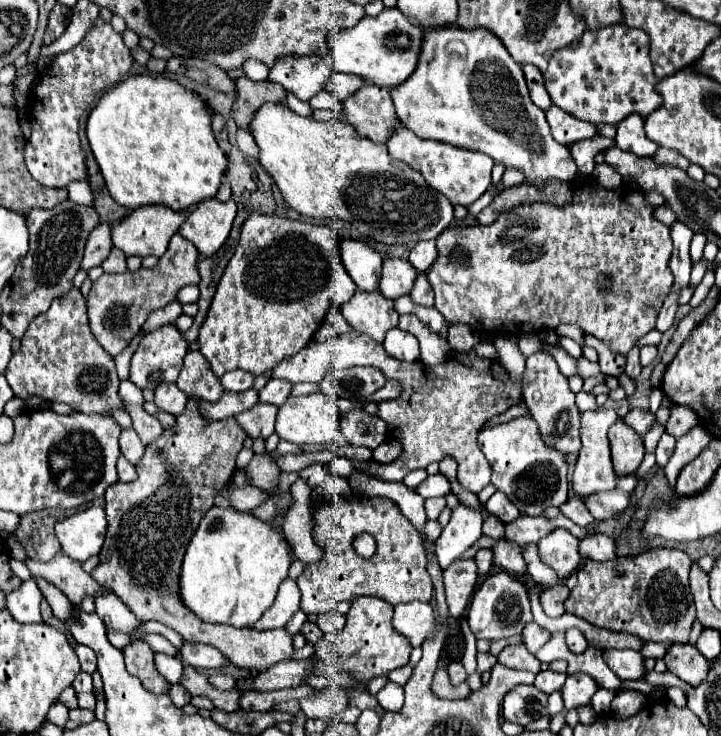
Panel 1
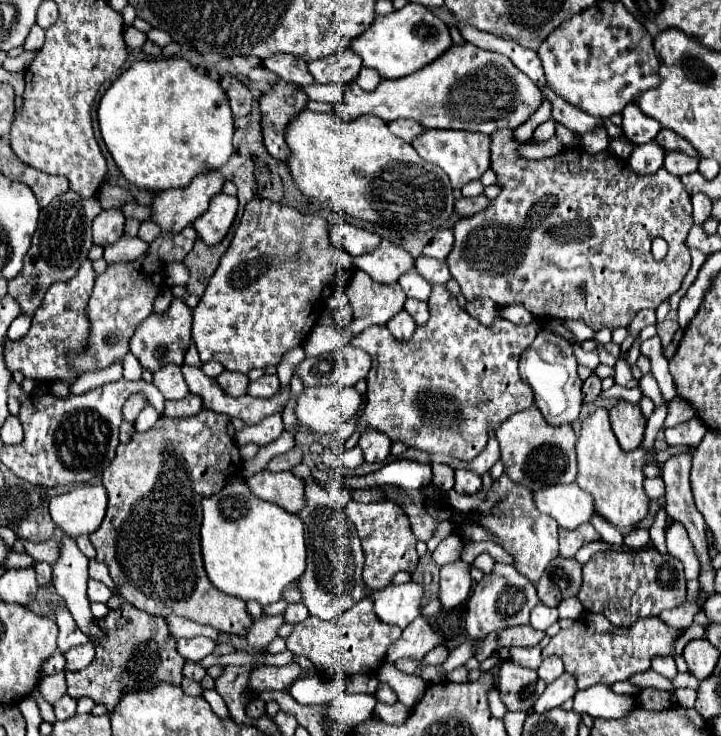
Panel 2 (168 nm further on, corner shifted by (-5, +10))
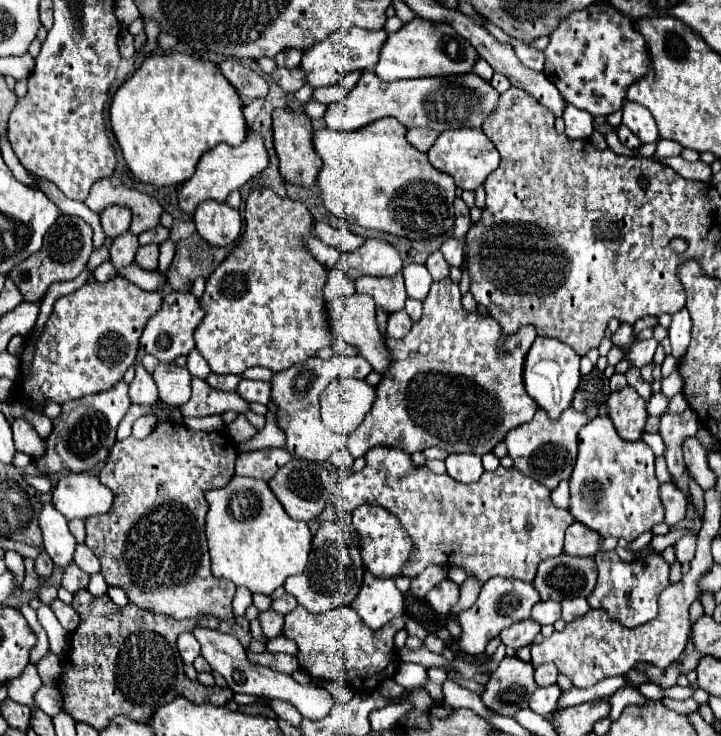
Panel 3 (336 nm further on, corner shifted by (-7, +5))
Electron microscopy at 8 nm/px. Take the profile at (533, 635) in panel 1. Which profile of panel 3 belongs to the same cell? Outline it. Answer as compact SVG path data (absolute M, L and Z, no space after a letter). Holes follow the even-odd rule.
M537 602L537 604L533 606L531 618L533 618L535 622L539 622L541 626L545 626L545 624L555 624L555 620L561 618L561 606L559 606L559 602Z

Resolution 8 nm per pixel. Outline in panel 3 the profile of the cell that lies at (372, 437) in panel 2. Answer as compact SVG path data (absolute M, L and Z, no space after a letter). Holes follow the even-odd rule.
M375 446L365 454L367 466L345 478L343 484L335 490L335 508L337 514L343 516L345 512L355 510L361 504L379 504L395 514L403 528L409 532L413 546L419 550L417 562L411 560L399 572L403 576L421 574L429 564L443 564L443 566L461 566L467 570L469 576L477 576L481 582L487 582L493 576L517 578L523 582L533 582L537 566L563 552L563 534L565 528L573 522L573 516L565 510L557 510L551 504L549 488L533 482L533 478L525 478L519 470L499 466L495 472L483 472L479 482L473 486L461 486L461 482L453 482L447 474L433 474L425 466L417 468L411 462L407 452L389 450L387 446Z

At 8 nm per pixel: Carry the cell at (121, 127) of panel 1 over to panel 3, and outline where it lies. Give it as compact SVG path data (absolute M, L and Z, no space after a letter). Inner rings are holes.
M189 54L149 56L139 66L139 70L135 70L135 74L127 78L115 92L109 108L109 118L125 164L137 180L151 186L181 186L193 176L195 166L205 152L221 142L239 146L247 136L237 90L225 80L217 64L197 60Z

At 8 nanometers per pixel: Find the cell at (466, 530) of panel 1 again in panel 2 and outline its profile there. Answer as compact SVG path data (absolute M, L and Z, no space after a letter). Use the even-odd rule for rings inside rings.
M455 467L455 491L457 493L465 493L465 495L471 495L471 493L477 493L481 487L481 477L471 471L471 469L465 469L465 467Z

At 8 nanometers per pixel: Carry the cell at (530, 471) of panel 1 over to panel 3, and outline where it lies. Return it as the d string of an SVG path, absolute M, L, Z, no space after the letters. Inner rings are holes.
M573 408L567 410L565 416L561 416L557 422L549 420L543 410L537 410L531 422L509 430L509 434L505 436L509 456L513 458L513 468L553 490L561 480L569 480L573 474L577 458L577 434L585 424L585 412L577 412Z

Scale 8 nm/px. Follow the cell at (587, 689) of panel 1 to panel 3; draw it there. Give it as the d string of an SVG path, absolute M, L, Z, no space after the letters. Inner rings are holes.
M557 684L547 686L547 688L537 688L533 698L529 700L529 708L541 716L547 716L549 712L555 710L559 696L561 696L561 688Z

